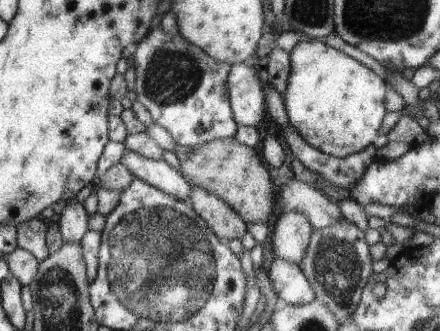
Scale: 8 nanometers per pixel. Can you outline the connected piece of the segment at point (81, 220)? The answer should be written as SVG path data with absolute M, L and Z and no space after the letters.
M75 199L66 201L66 206L59 215L58 224L63 242L82 244L84 234L89 231L88 222L90 218L82 203Z

